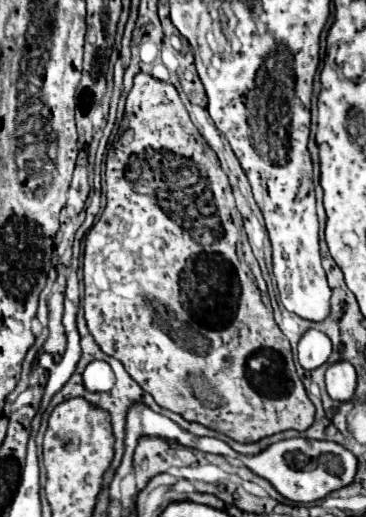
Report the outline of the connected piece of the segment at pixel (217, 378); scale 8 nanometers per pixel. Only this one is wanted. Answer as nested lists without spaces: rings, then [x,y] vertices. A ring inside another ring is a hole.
[[[138,73],[134,77],[134,87],[126,97],[124,119],[120,123],[116,143],[112,147],[112,153],[108,153],[108,159],[106,159],[106,183],[108,183],[106,209],[102,217],[98,219],[98,223],[90,229],[84,243],[86,245],[84,249],[84,285],[86,285],[84,317],[86,317],[88,331],[98,343],[98,347],[106,355],[116,357],[124,365],[128,375],[146,393],[150,393],[162,409],[170,409],[182,415],[186,421],[196,421],[238,443],[256,443],[264,437],[270,437],[288,429],[306,431],[308,427],[312,427],[316,409],[314,409],[314,403],[308,399],[302,381],[296,375],[290,341],[276,325],[270,303],[266,301],[264,305],[264,293],[258,279],[252,275],[252,271],[246,271],[246,267],[242,267],[244,255],[238,255],[238,243],[242,243],[244,239],[244,223],[242,223],[242,215],[236,209],[228,177],[220,169],[220,161],[216,153],[210,149],[210,145],[204,141],[204,137],[198,133],[198,129],[190,121],[190,115],[178,95],[178,89],[172,83],[158,81],[146,73]]]

